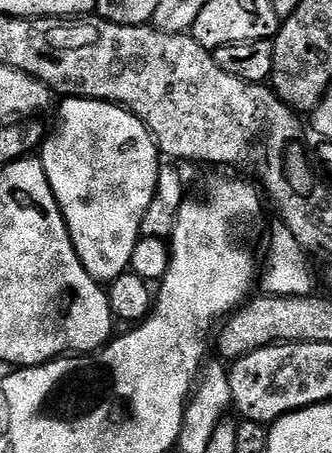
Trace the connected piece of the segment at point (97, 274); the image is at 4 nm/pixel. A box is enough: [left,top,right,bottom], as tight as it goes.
[41,97,161,283]

